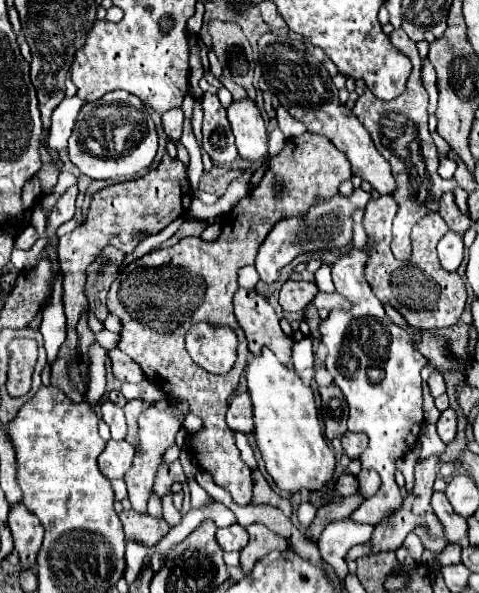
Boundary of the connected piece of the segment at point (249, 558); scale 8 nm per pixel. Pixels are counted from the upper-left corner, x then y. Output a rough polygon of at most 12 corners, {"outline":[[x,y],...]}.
{"outline":[[260,523],[246,527],[250,541],[240,551],[248,575],[270,551],[284,551],[286,539]]}

